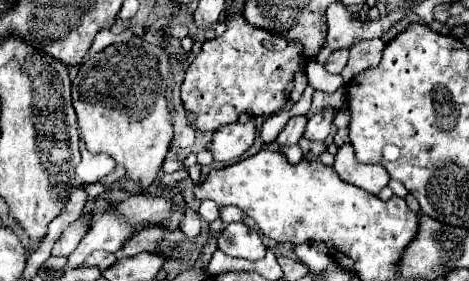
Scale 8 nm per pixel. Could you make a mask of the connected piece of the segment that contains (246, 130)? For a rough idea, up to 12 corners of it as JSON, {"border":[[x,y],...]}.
{"border":[[247,124],[221,126],[211,146],[217,162],[241,158],[253,144],[257,128]]}

